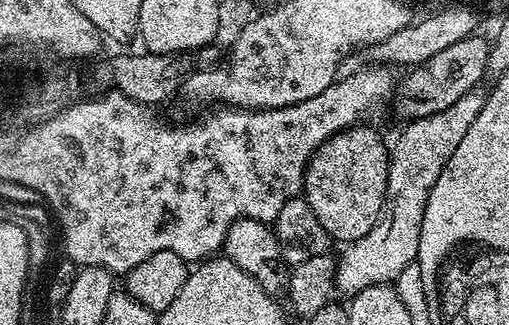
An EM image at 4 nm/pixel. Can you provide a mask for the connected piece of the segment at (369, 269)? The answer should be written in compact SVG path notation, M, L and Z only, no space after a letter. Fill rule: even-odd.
M478 86L471 89L459 102L439 110L439 114L427 114L418 120L408 121L404 125L401 137L392 141L389 153L389 173L385 204L381 208L381 217L363 234L363 238L346 243L345 253L336 257L337 277L336 291L346 292L352 298L359 290L376 284L393 284L403 270L417 259L419 250L419 230L423 226L423 214L431 186L439 182L447 158L455 154L459 142L471 130L471 122L479 118L479 110L485 105L486 89Z

